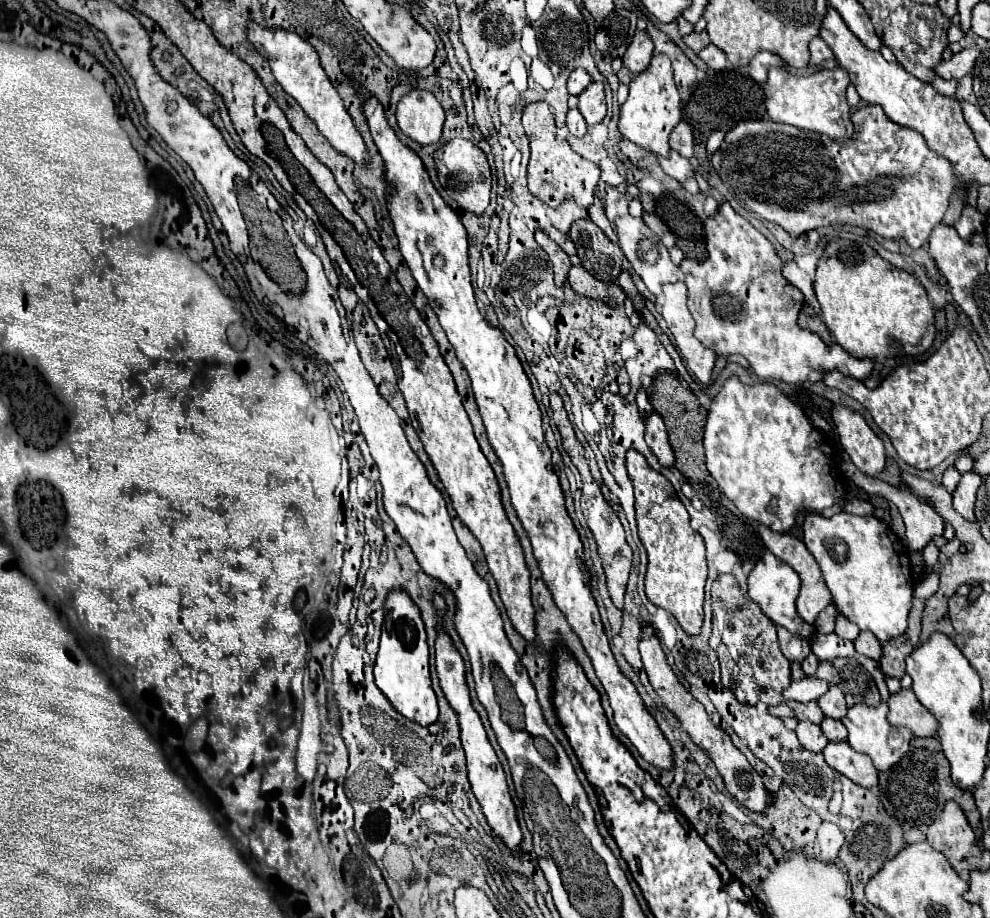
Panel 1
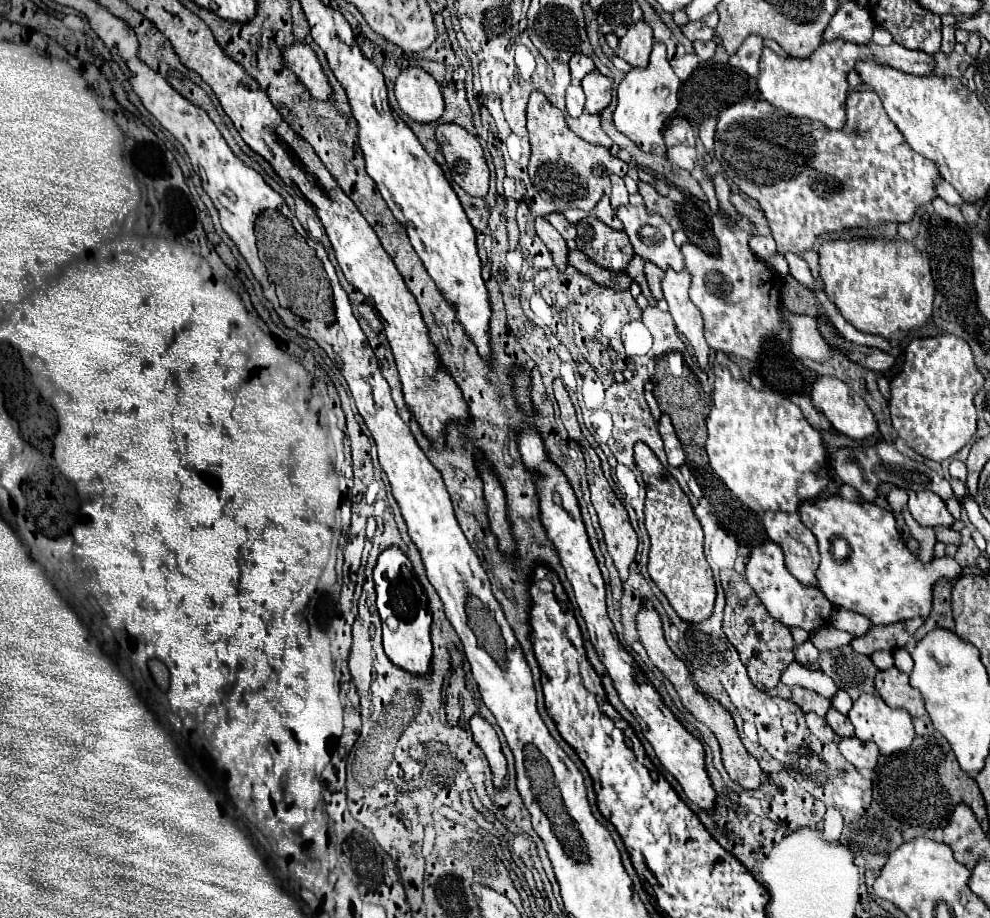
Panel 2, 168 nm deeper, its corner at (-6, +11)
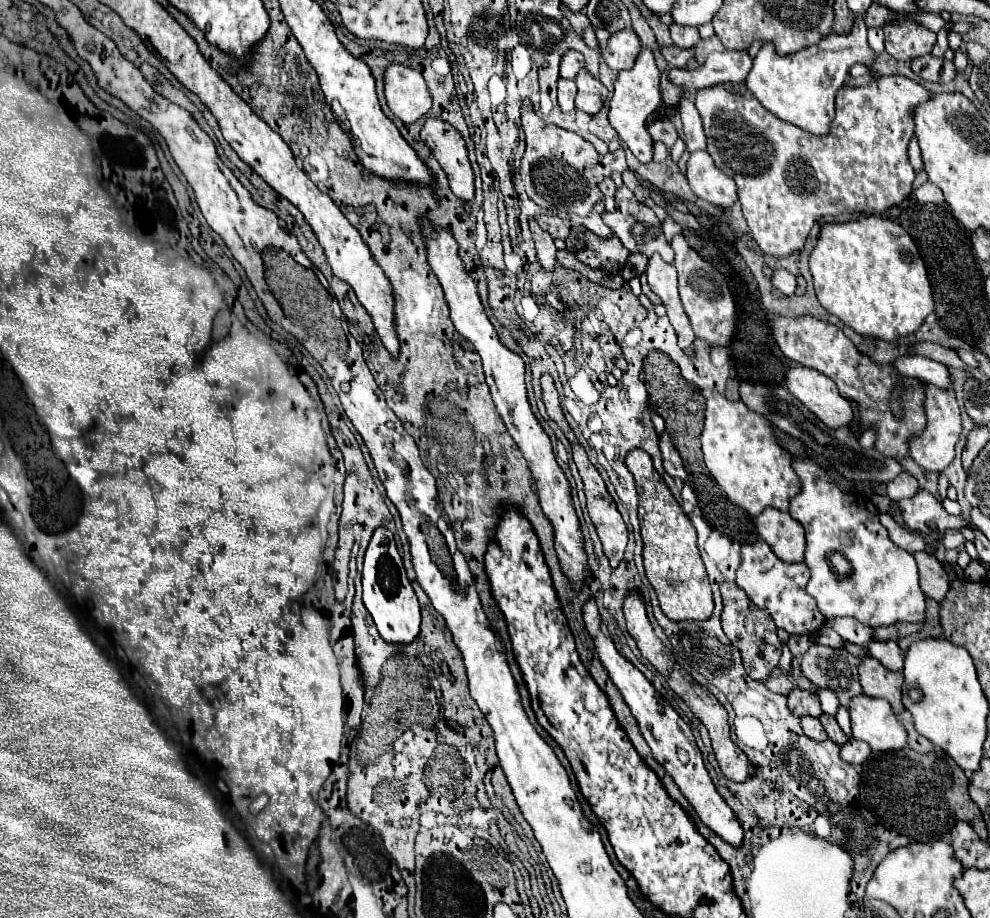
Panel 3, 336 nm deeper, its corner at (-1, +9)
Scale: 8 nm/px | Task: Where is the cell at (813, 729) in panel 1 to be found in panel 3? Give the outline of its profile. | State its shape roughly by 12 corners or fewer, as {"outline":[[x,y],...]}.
{"outline":[[800,717],[802,731],[814,741],[828,739],[816,717]]}

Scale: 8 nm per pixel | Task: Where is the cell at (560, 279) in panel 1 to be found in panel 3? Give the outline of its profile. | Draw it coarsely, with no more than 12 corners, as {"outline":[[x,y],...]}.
{"outline":[[534,219],[530,231],[536,243],[538,263],[552,271],[556,247],[550,233],[542,231]]}

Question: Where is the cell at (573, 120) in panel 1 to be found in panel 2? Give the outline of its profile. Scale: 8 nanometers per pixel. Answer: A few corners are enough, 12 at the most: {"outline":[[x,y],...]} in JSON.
{"outline":[[581,85],[567,89],[567,113],[579,117],[585,111]]}

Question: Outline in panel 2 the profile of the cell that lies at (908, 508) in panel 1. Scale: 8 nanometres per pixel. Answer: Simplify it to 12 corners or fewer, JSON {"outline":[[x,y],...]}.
{"outline":[[907,491],[921,527],[949,525],[945,501],[931,491]]}

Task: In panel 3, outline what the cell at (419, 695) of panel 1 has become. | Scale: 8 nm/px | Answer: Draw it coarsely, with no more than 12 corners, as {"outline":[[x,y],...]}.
{"outline":[[390,529],[364,553],[362,601],[388,643],[420,633],[420,607]]}

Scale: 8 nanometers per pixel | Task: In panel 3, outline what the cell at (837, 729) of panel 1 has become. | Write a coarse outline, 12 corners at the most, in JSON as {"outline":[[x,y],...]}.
{"outline":[[822,713],[818,719],[828,739],[836,745],[848,741],[832,715]]}

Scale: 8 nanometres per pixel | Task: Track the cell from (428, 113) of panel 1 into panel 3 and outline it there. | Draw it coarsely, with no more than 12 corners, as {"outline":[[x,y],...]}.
{"outline":[[406,65],[384,69],[392,113],[414,123],[432,107],[424,77]]}

